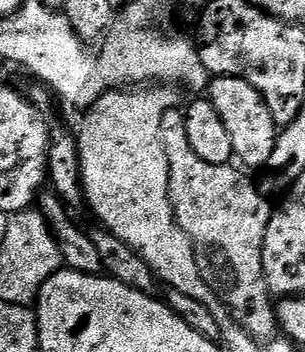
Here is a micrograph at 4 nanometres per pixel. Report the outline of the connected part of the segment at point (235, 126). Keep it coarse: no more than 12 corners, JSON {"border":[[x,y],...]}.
{"border":[[210,78],[236,162],[264,168],[279,128],[255,85]]}

